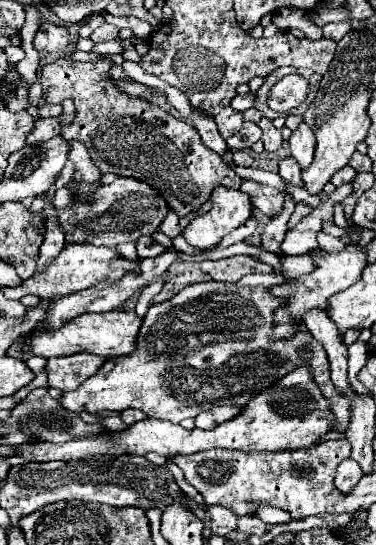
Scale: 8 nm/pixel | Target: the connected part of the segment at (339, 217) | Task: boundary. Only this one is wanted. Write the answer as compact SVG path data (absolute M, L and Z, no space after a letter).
M335 204L334 206L334 216L333 220L335 224L341 228L344 228L346 233L352 237L353 242L358 242L359 238L355 238L355 233L350 230L350 226L345 219L344 209L340 204Z

